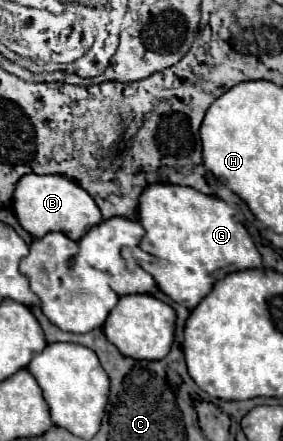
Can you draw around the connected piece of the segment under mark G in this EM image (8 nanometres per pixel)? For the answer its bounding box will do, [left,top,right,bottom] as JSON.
[139,184,263,310]

